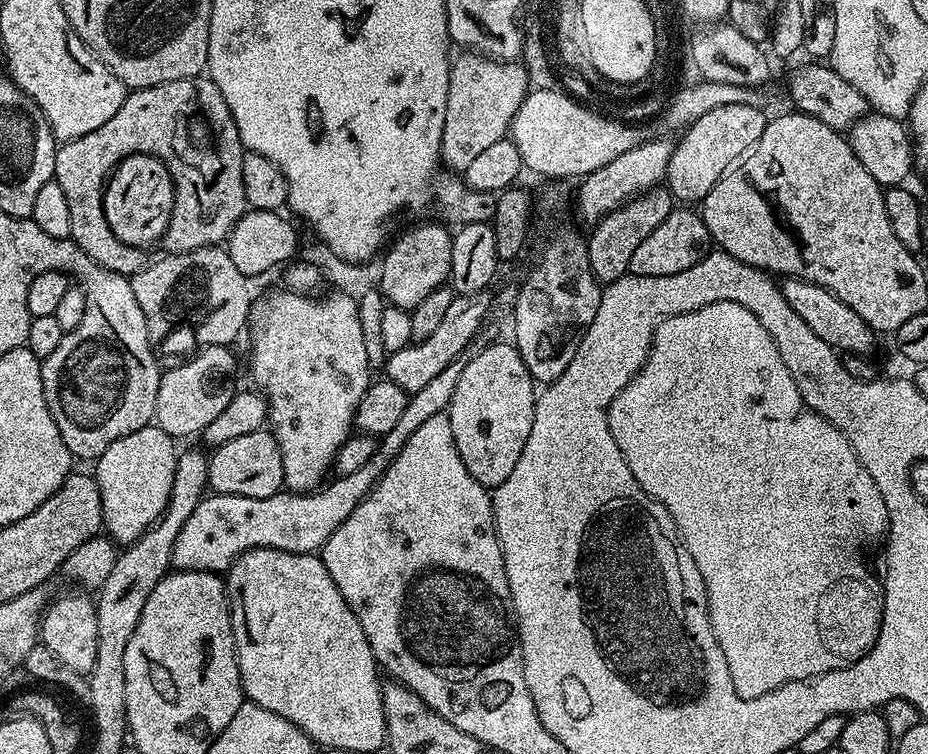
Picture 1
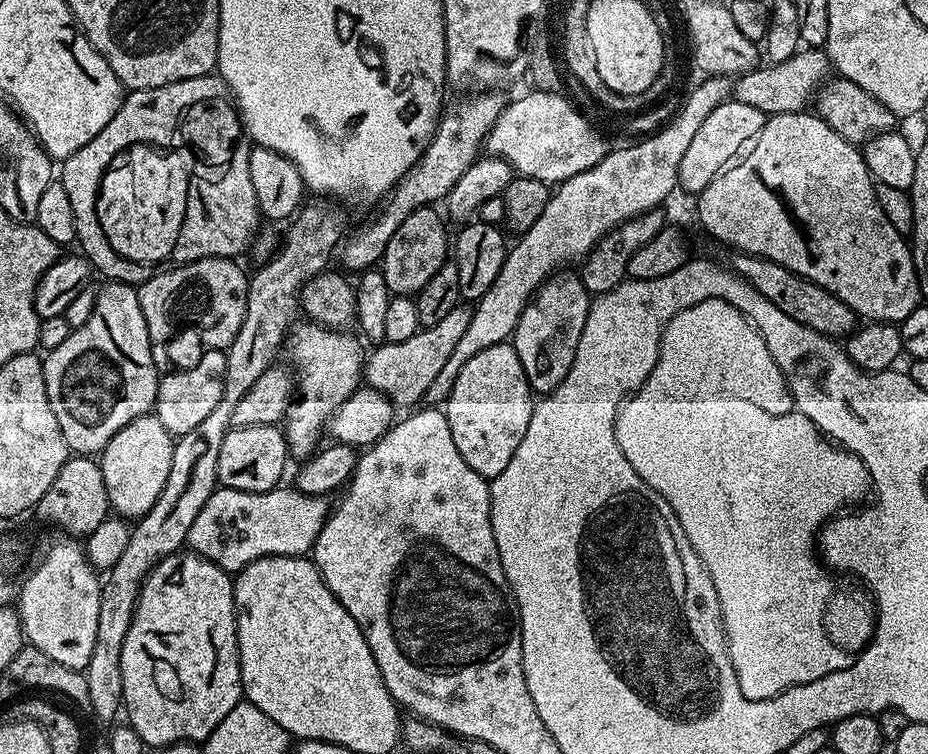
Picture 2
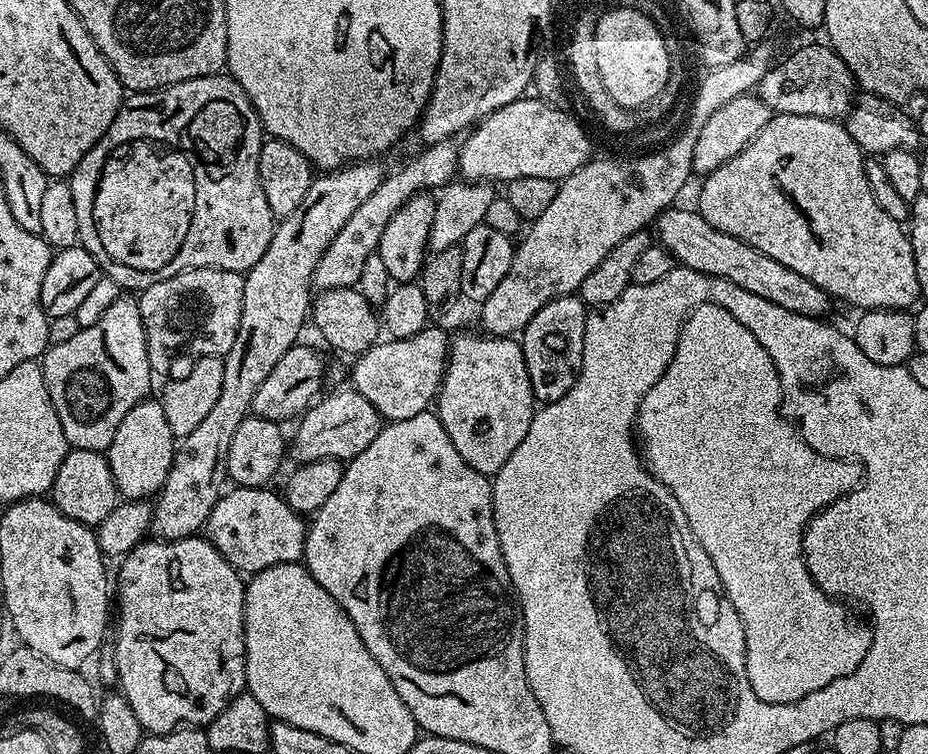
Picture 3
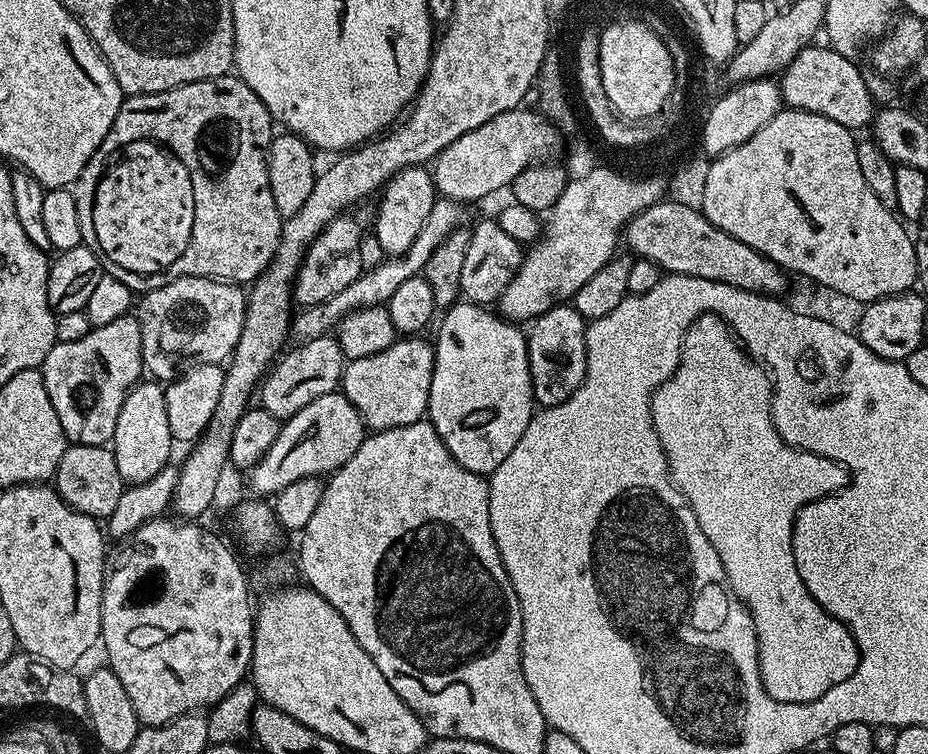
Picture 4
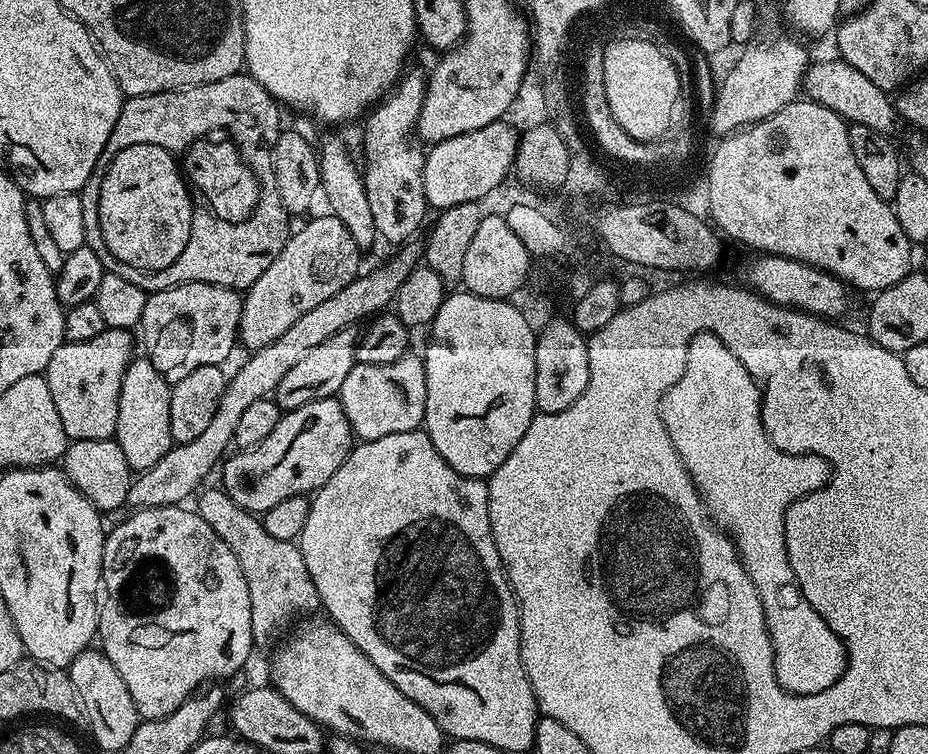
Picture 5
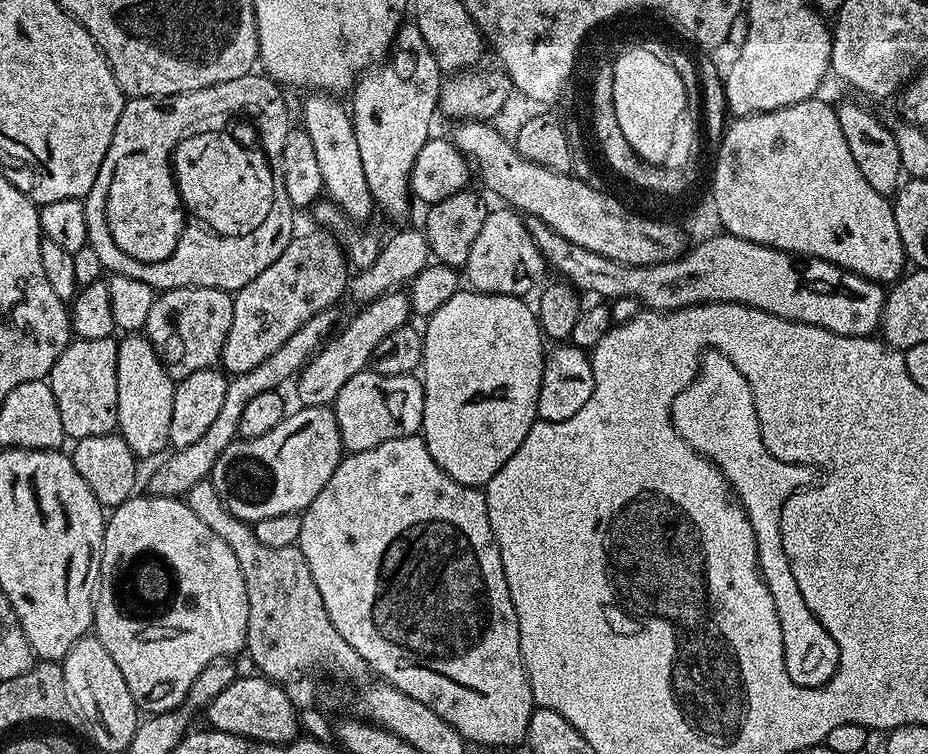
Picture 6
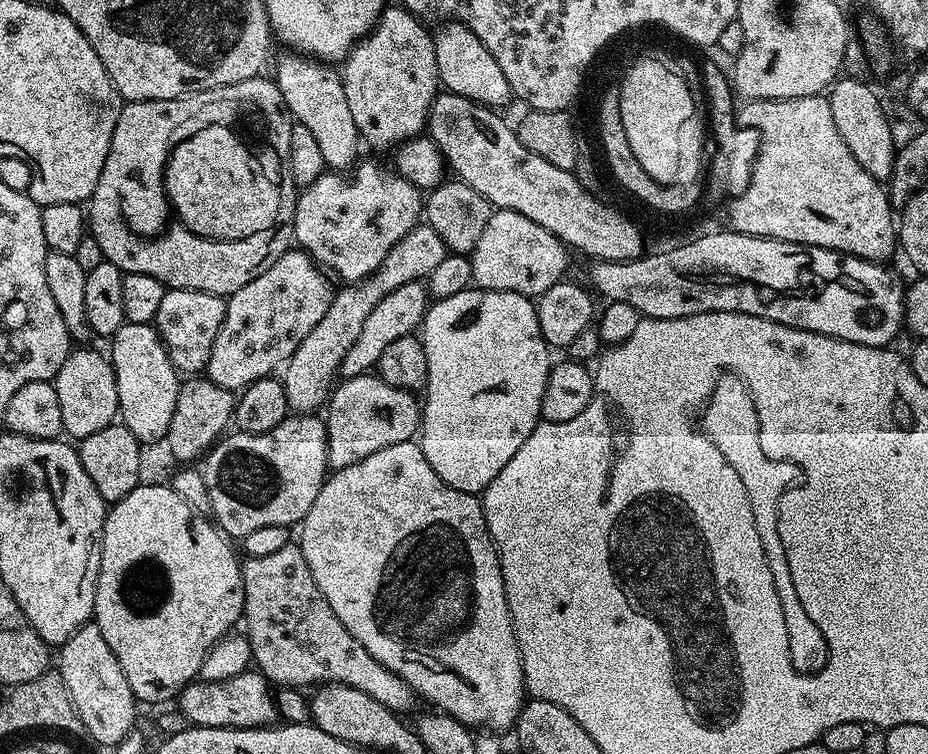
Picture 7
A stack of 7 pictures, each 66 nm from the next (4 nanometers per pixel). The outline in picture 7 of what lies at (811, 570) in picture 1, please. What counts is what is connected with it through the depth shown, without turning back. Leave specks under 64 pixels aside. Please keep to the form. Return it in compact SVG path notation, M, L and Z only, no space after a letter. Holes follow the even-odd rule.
M735 374L717 375L716 385L712 390L711 396L708 397L703 405L702 411L704 411L704 424L702 423L704 435L707 436L710 442L714 442L714 446L718 446L718 450L722 450L726 462L730 462L730 466L734 466L738 478L742 478L742 486L748 495L748 507L751 508L754 514L754 522L758 526L758 534L762 538L762 546L768 559L768 575L776 587L774 596L775 599L780 599L778 611L784 615L784 621L786 622L786 634L790 642L792 665L801 674L811 674L822 670L828 661L826 638L822 634L822 630L818 630L818 626L814 626L814 621L810 619L810 614L806 614L806 610L802 610L802 602L798 602L798 590L792 581L790 566L786 562L782 538L778 534L778 526L776 525L778 502L782 498L782 494L797 483L798 469L796 465L788 463L787 460L773 460L762 446L760 441L760 423L758 422L756 407L752 401L752 395L748 393L748 387L744 385L744 381L739 376Z

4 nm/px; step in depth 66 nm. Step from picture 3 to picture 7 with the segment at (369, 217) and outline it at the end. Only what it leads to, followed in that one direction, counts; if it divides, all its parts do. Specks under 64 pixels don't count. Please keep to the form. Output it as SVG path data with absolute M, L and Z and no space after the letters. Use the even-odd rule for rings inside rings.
M289 250L284 252L282 258L278 258L278 262L274 262L274 266L270 266L270 270L258 274L258 278L254 278L254 282L246 282L246 286L242 286L242 290L238 290L227 297L226 314L222 320L222 330L218 330L218 338L214 338L214 350L210 350L210 362L206 369L207 379L213 380L215 384L223 388L243 390L247 388L249 384L253 384L255 380L260 380L264 376L273 375L277 369L288 363L288 360L294 354L294 350L298 350L302 338L306 338L306 334L310 334L310 330L314 330L314 326L318 326L318 322L322 322L326 310L330 310L330 302L334 295L334 287L332 288L331 282L333 283L329 273L321 268L319 264L315 263L307 252L303 250Z

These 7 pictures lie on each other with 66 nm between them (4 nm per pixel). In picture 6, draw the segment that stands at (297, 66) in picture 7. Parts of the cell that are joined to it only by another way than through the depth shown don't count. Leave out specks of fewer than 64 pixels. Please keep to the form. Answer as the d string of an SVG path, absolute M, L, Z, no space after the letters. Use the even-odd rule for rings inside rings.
M308 94L304 100L302 127L310 134L318 167L322 173L327 199L340 207L349 218L368 216L374 212L372 195L366 186L366 170L362 170L362 154L358 151L358 138L354 138L354 126L349 109L339 104L332 94Z

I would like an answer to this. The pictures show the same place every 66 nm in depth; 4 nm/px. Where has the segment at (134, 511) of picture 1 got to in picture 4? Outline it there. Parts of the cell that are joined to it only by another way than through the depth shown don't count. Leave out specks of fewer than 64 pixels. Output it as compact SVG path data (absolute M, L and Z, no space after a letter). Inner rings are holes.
M137 382L122 402L122 414L114 426L110 447L114 462L118 462L118 474L122 474L125 485L141 484L158 474L173 459L174 441L170 434L170 418L166 418L164 388L159 383Z

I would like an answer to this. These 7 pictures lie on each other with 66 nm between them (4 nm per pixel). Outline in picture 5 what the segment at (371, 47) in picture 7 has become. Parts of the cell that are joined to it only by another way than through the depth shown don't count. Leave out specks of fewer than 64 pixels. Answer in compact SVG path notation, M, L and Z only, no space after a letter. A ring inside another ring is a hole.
M405 71L397 80L395 88L362 120L365 160L362 175L366 198L370 198L370 211L374 214L377 237L381 241L389 240L395 246L411 241L408 239L420 227L425 227L424 215L430 212L422 182L426 152L414 139L416 119L418 114L422 114L422 102L427 89L428 81L423 71Z

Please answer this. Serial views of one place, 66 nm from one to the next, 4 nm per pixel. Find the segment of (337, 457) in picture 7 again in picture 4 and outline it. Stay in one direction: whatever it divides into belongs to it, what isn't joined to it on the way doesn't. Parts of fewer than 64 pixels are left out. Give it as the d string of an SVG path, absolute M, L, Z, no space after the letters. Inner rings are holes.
M398 338L386 350L345 363L342 391L372 430L410 426L425 419L436 349L424 338Z

